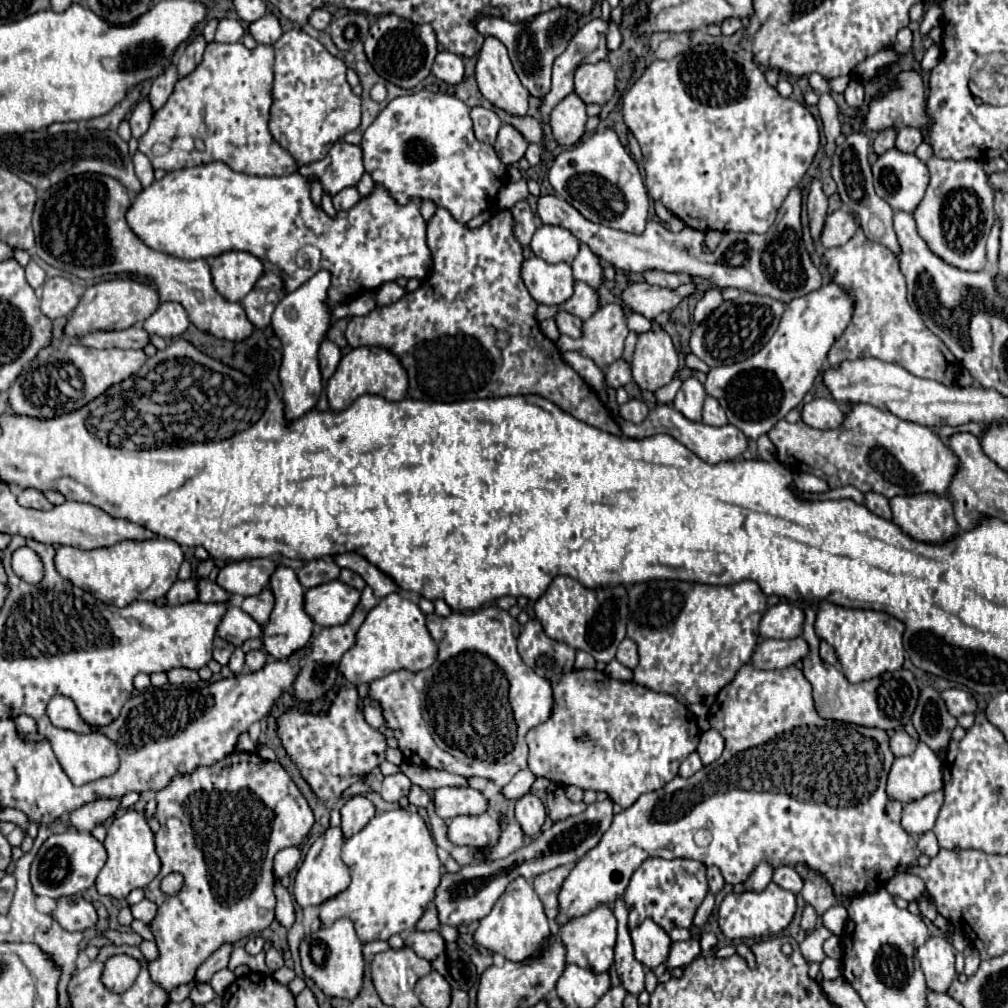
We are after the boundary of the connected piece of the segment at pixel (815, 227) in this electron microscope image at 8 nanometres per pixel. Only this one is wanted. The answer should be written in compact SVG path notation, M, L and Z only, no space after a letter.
M814 178L810 182L810 192L808 192L808 218L810 218L810 232L816 244L820 244L820 232L824 226L824 218L826 218L826 208L828 208L828 198L822 192L822 180Z

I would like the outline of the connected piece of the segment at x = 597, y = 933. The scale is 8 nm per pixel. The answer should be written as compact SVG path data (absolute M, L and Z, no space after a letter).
M598 906L594 908L590 914L580 916L570 920L568 924L558 928L558 934L568 950L566 954L566 962L568 964L576 964L588 970L596 970L596 974L600 972L608 972L614 964L614 946L616 946L616 918L612 914L610 906Z

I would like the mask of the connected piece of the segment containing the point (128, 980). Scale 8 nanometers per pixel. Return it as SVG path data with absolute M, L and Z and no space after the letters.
M125 954L115 955L106 962L102 982L114 992L124 992L136 980L138 970L140 970L140 964L132 960L132 957Z

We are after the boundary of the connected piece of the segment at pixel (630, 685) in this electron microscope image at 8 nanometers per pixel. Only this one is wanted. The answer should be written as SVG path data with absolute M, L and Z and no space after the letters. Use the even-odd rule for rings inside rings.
M572 670L562 676L562 680L554 688L552 716L526 734L528 768L536 776L544 776L550 782L558 782L564 786L574 784L582 790L606 792L612 802L628 808L638 800L640 794L658 790L668 784L678 774L680 762L696 750L698 738L700 730L694 714L676 698L648 690L636 682L614 680L600 670ZM622 732L632 732L638 738L638 748L632 754L624 754L616 746L616 738Z

